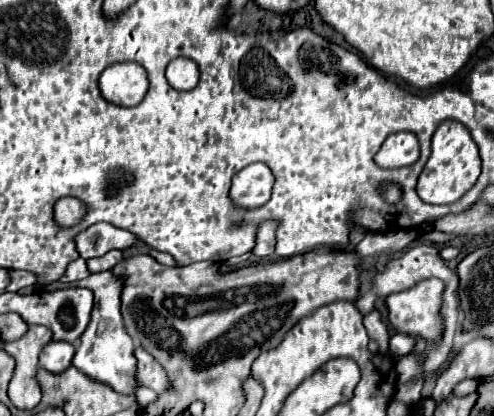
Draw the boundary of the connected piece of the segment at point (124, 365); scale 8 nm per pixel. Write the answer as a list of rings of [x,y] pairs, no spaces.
[[[103,271],[103,273],[91,273],[85,279],[63,283],[60,280],[55,281],[43,287],[44,290],[53,291],[56,289],[66,289],[70,287],[83,287],[91,289],[95,295],[95,307],[91,313],[91,321],[85,329],[85,333],[79,339],[79,345],[75,349],[75,359],[73,365],[85,373],[89,379],[105,383],[109,387],[113,387],[117,393],[133,393],[135,387],[139,385],[135,379],[135,357],[133,357],[133,341],[127,335],[125,327],[123,327],[123,319],[121,319],[121,289],[123,283],[111,273],[111,271]]]

